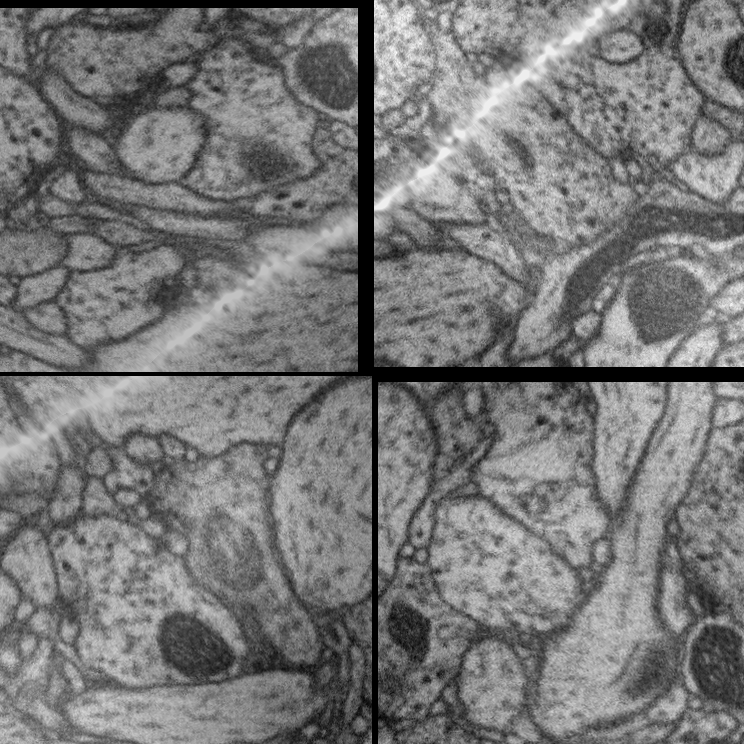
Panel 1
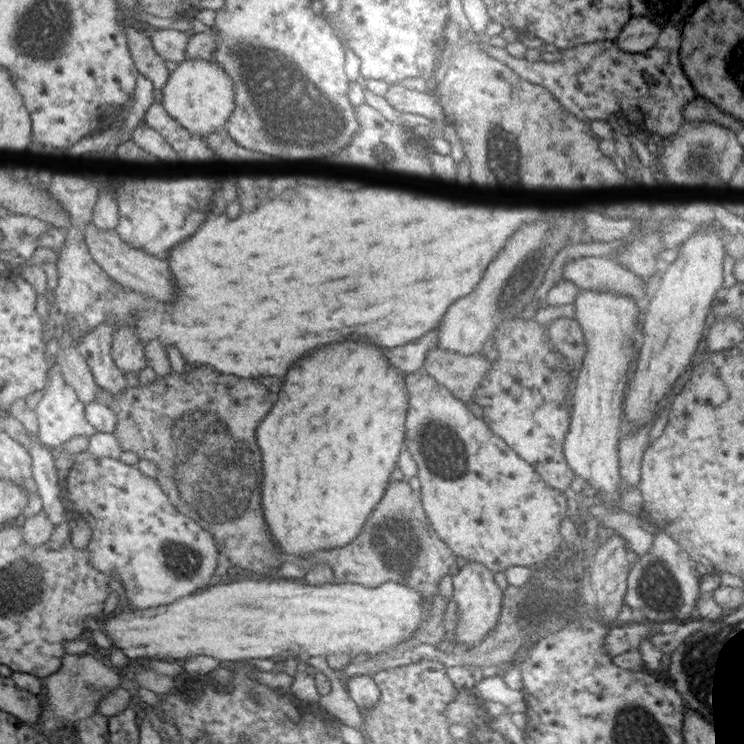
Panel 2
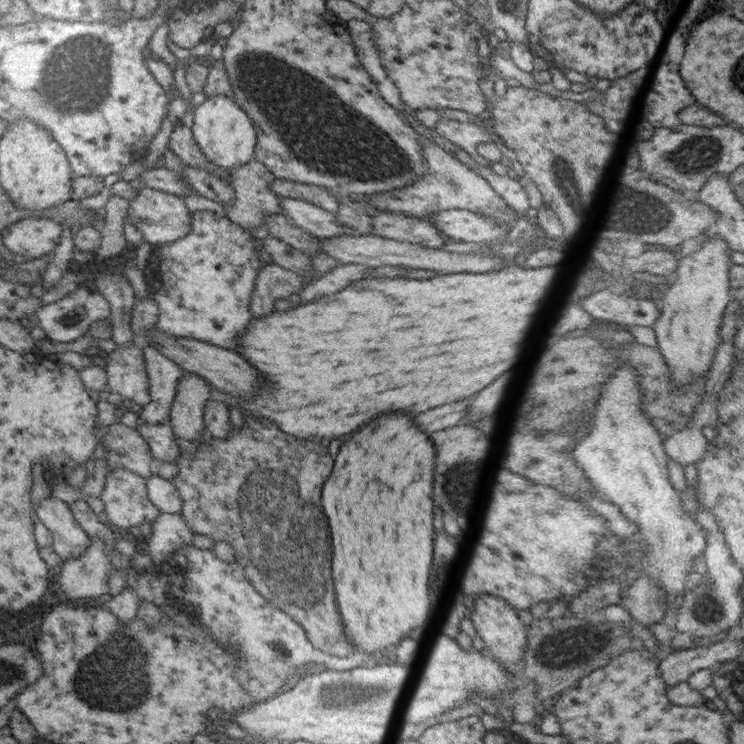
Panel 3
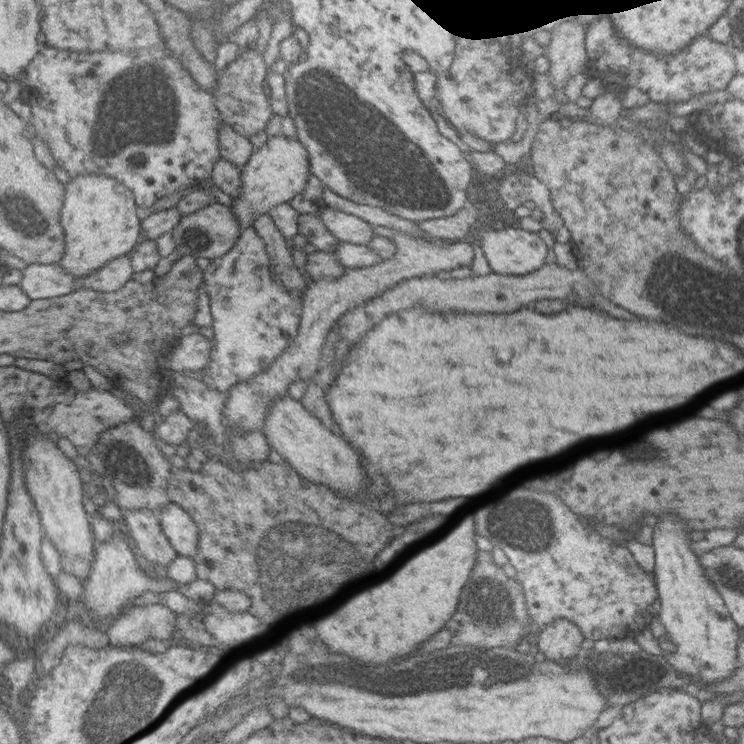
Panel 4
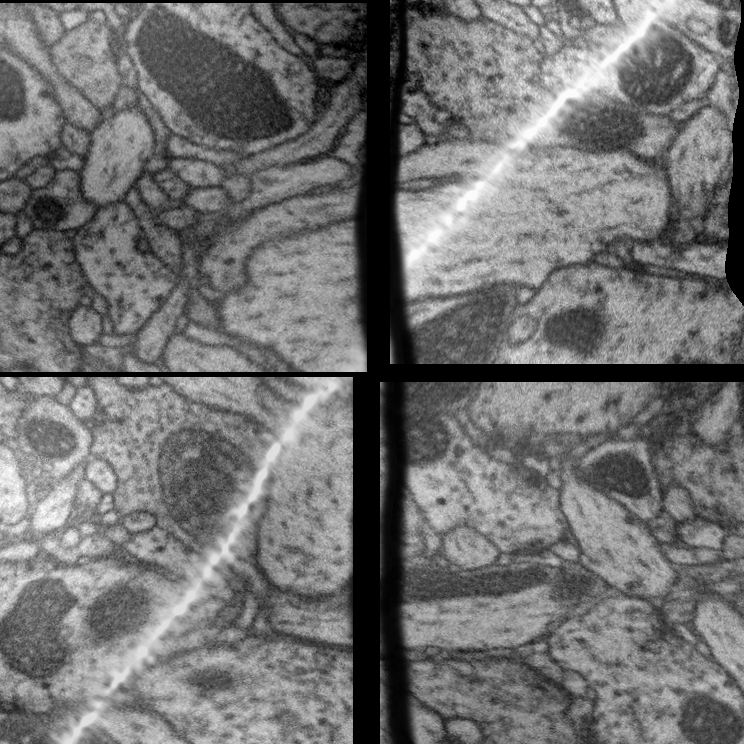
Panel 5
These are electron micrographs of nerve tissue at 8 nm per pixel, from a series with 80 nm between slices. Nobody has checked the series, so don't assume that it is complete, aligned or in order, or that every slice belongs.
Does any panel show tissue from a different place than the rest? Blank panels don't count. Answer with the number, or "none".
none

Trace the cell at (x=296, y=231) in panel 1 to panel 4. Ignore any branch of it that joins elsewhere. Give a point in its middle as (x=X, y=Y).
(x=347, y=227)

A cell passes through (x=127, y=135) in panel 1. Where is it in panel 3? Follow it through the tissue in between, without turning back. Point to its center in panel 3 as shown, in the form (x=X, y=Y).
(x=226, y=134)

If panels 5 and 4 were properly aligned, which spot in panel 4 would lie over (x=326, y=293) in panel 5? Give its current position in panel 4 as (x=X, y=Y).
(x=436, y=407)

